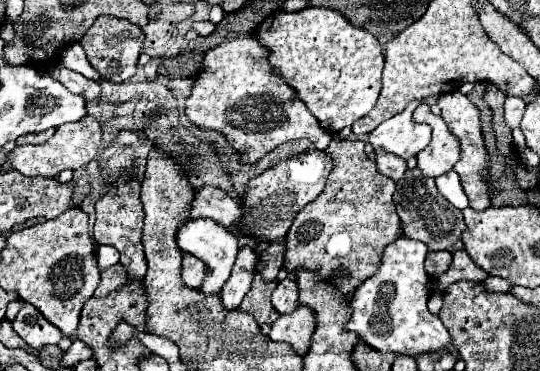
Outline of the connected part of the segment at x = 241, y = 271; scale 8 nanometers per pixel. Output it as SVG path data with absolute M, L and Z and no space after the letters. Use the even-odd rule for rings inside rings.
M245 246L239 250L239 256L233 264L229 280L223 284L221 290L221 302L223 308L227 310L237 310L243 296L249 292L253 276L255 276L255 264L257 264L257 254L253 248Z

